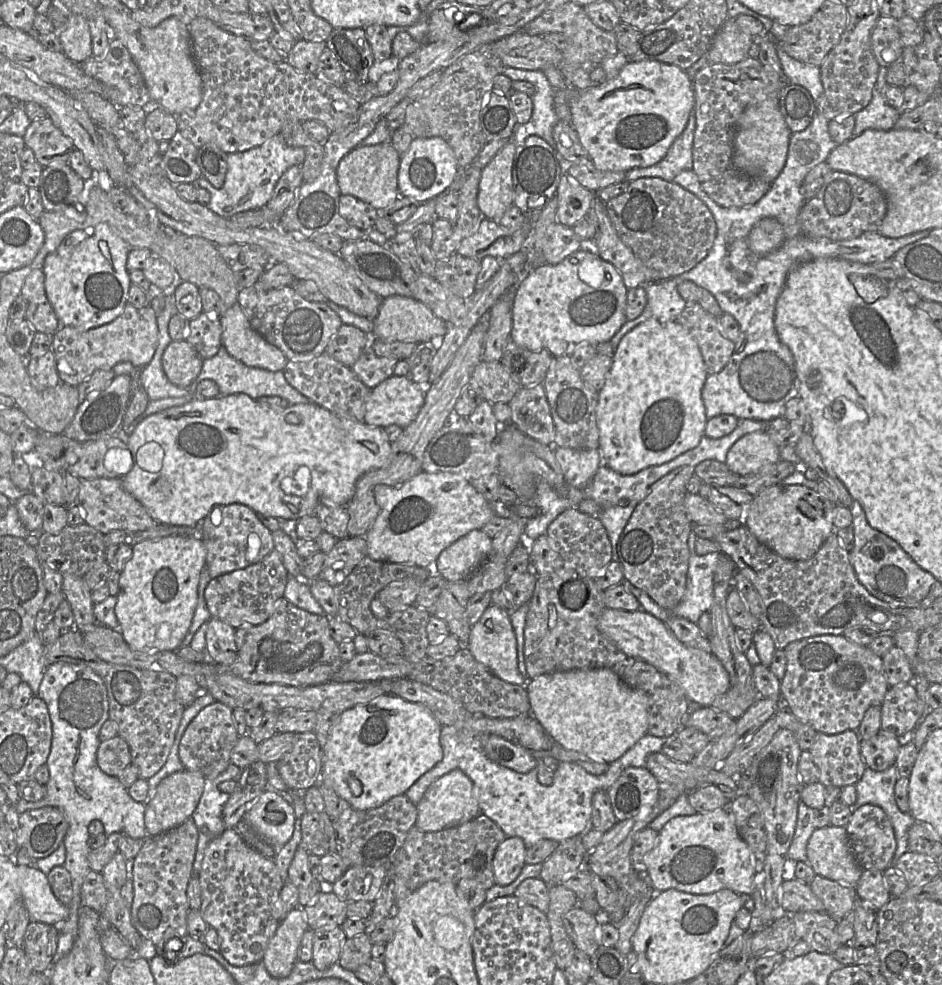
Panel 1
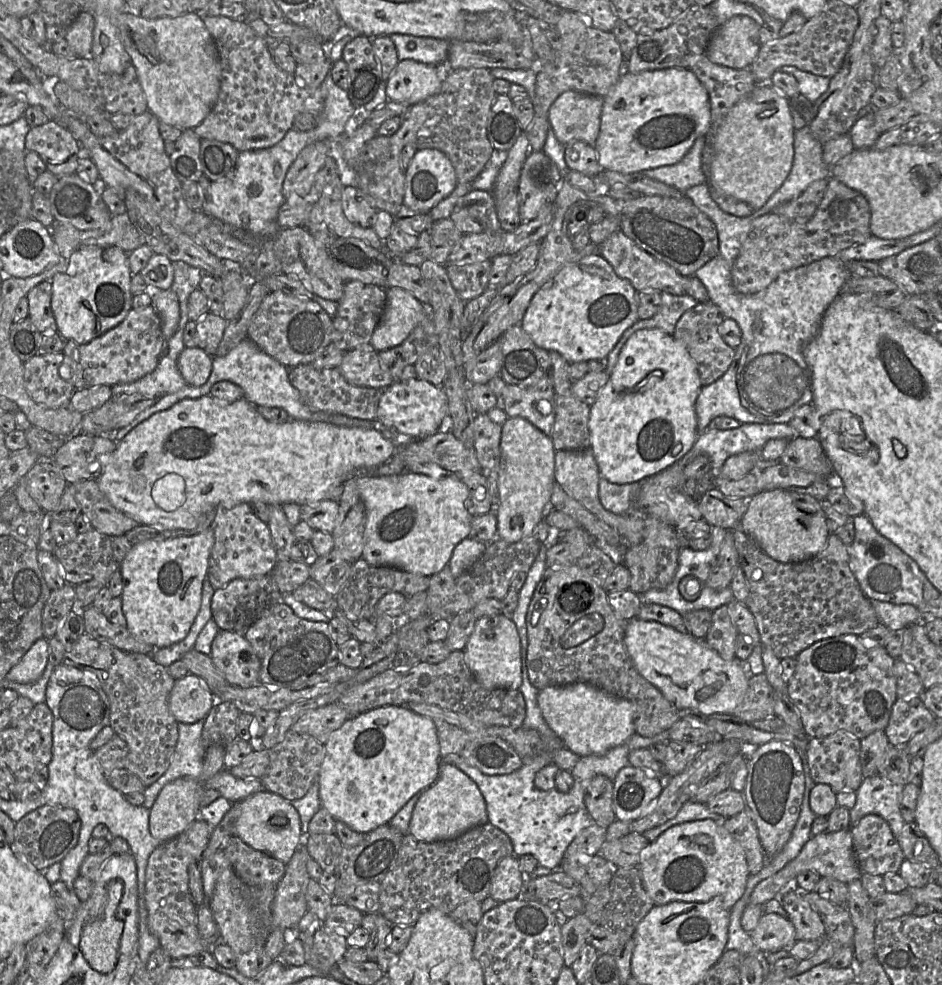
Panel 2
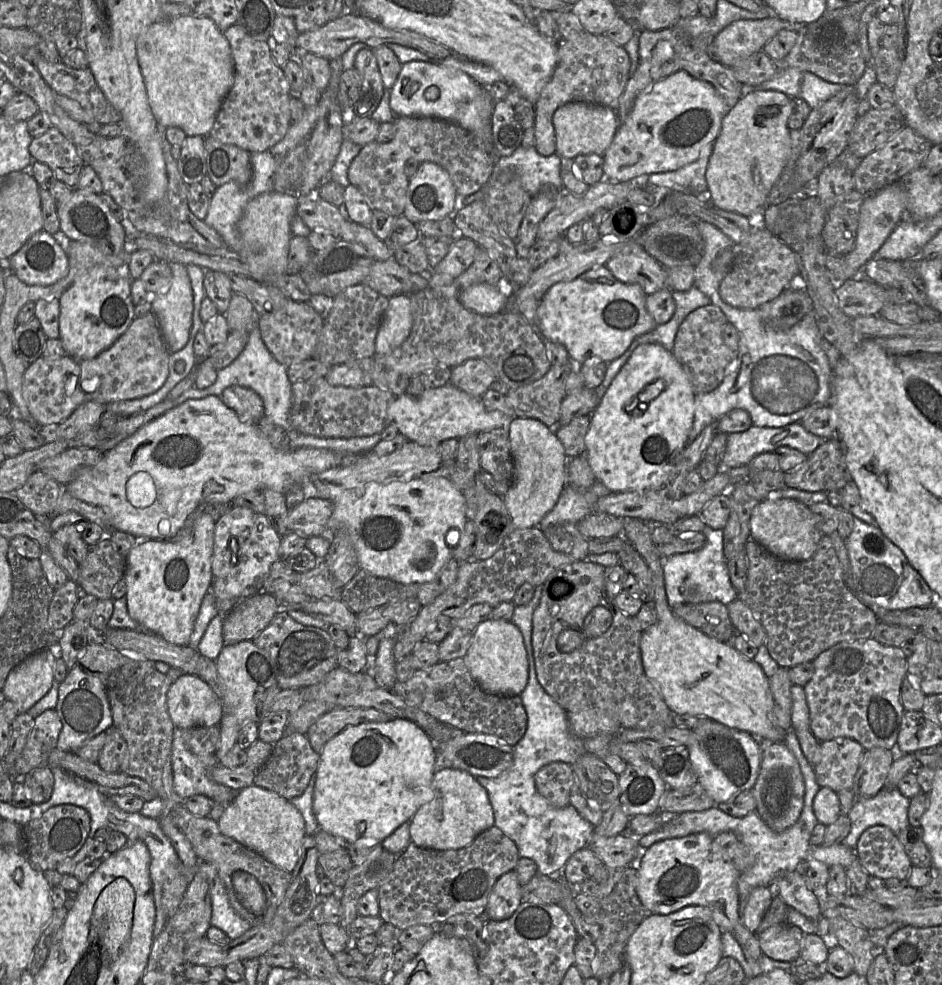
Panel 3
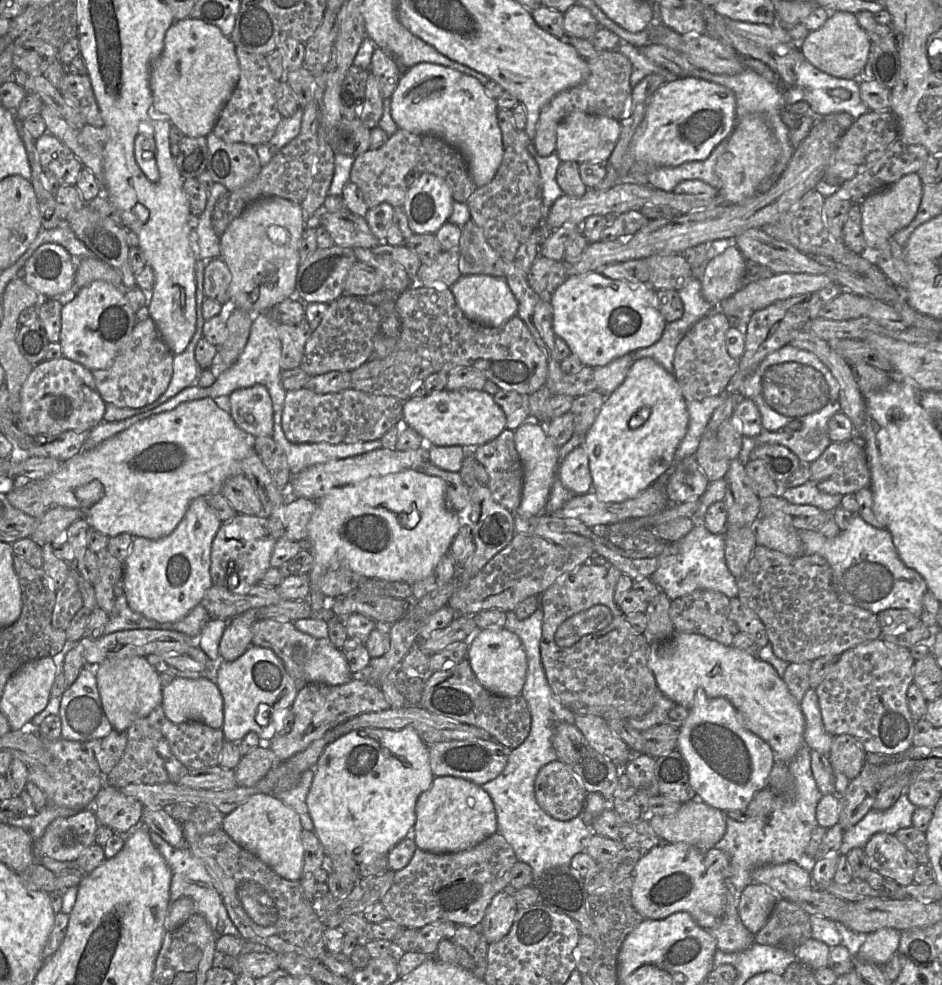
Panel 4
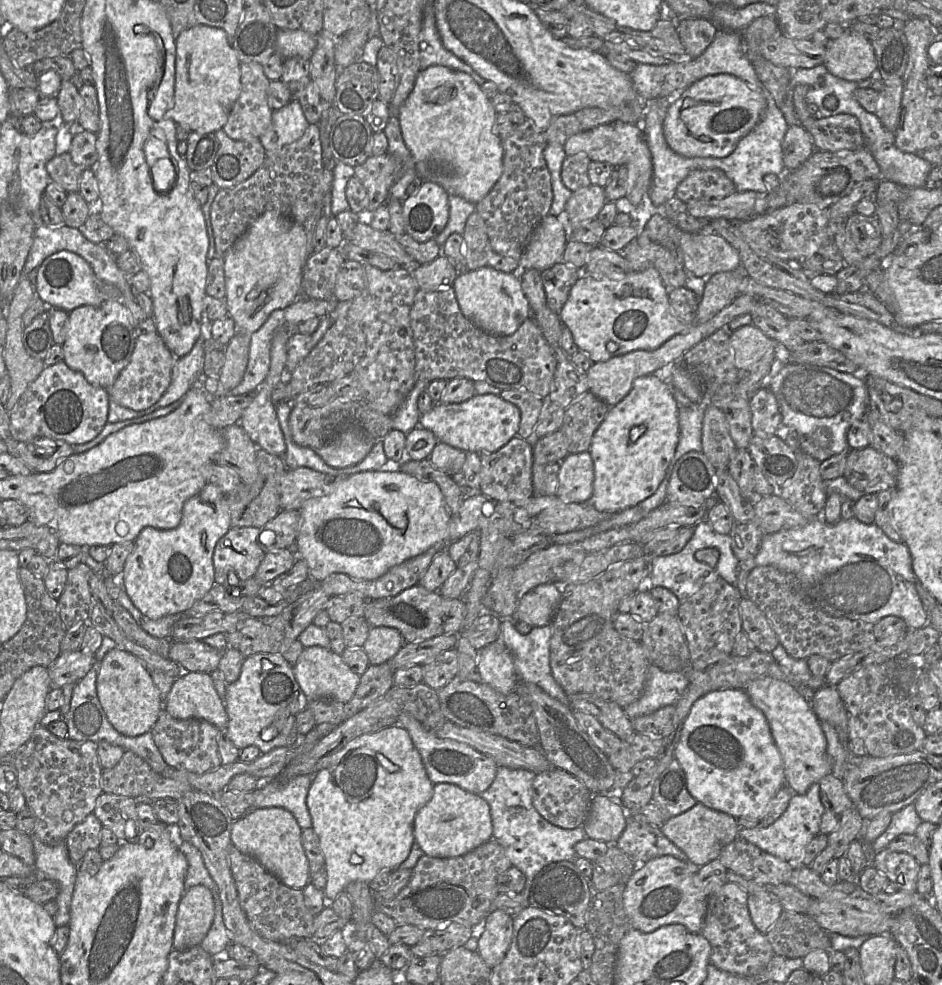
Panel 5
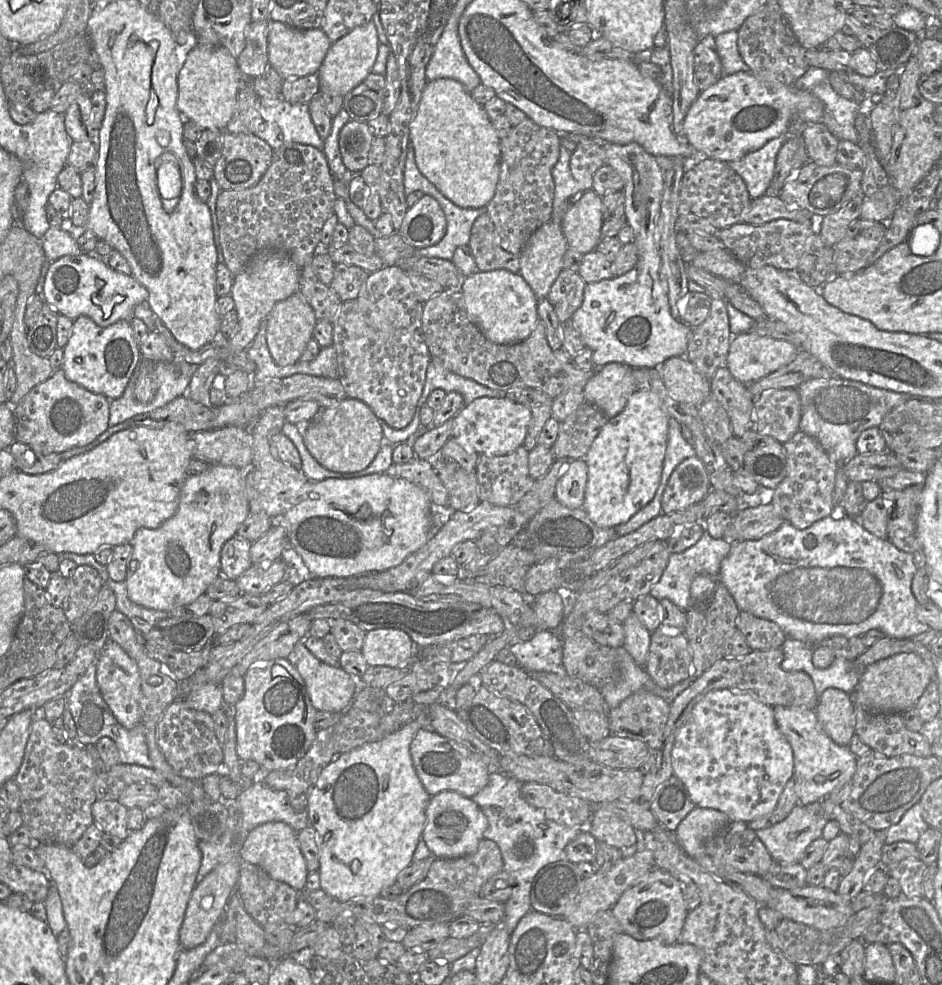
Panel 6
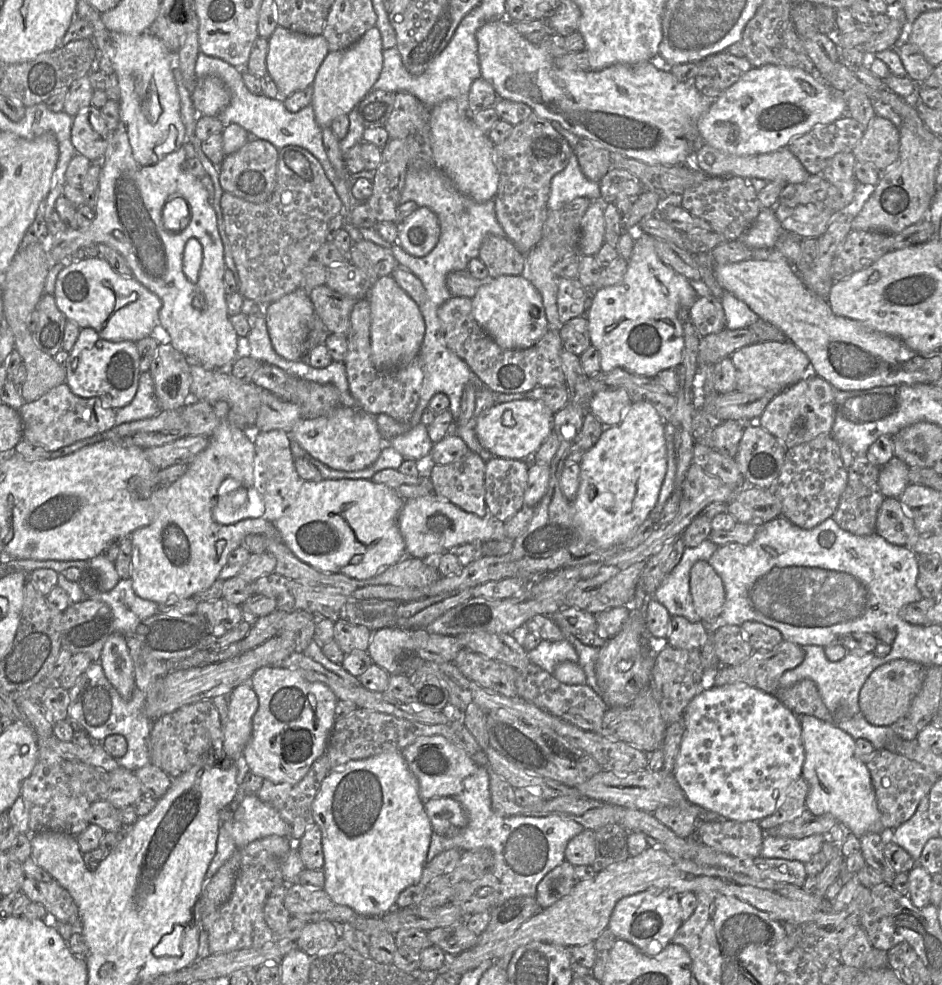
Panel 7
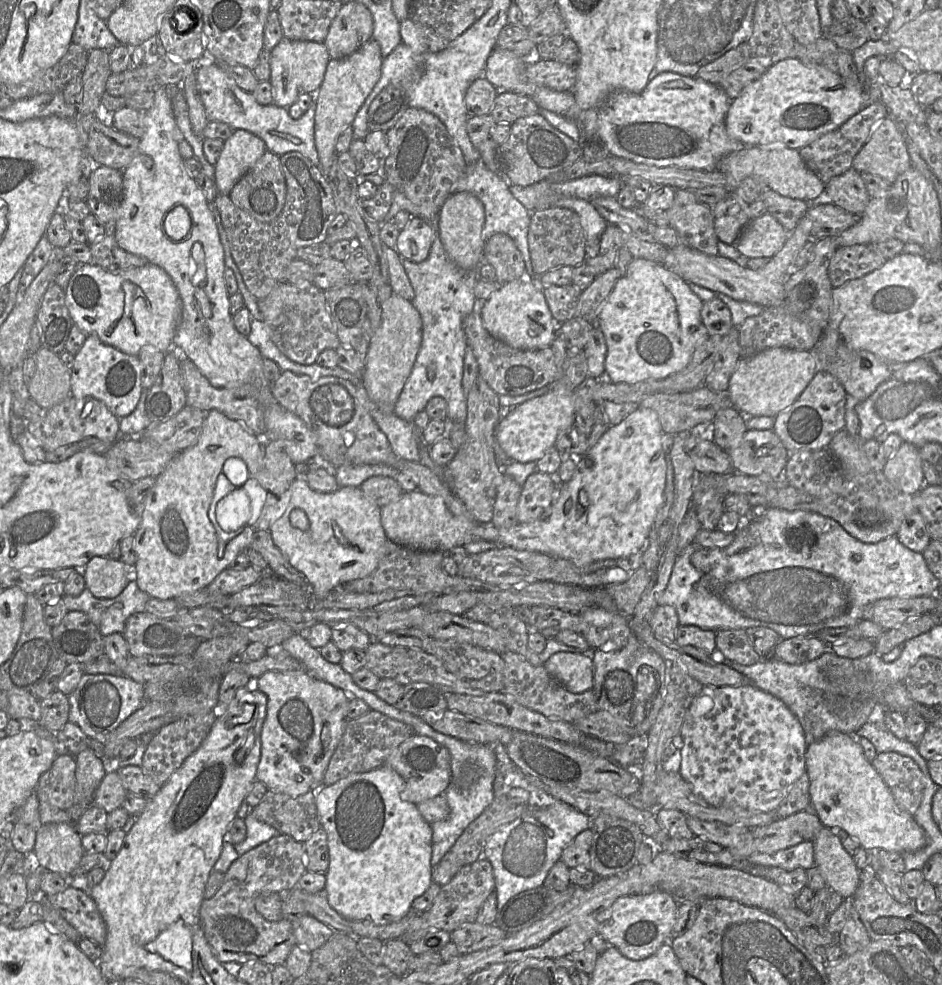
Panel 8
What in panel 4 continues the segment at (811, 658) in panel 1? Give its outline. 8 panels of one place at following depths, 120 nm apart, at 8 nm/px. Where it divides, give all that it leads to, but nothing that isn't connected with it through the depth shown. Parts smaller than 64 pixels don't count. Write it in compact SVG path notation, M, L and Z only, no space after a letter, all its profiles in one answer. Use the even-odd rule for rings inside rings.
M880 638L843 652L824 680L815 688L826 732L832 737L843 734L855 737L866 753L898 756L913 747L915 722L908 707L907 690L913 683L914 662L909 649L888 645Z

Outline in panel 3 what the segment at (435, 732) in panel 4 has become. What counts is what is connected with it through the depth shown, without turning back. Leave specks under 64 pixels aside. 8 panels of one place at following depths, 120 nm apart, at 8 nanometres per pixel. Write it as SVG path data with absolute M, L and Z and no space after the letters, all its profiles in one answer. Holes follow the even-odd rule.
M342 708L322 715L306 733L312 749L321 754L326 743L348 727L362 723L383 723L395 719L376 709Z

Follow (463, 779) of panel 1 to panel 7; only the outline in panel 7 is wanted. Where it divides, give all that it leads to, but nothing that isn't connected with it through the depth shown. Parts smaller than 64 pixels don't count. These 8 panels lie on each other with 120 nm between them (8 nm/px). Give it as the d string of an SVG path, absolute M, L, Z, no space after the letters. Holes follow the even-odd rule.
M436 797L424 801L424 809L434 833L451 838L468 824L468 817L454 797Z

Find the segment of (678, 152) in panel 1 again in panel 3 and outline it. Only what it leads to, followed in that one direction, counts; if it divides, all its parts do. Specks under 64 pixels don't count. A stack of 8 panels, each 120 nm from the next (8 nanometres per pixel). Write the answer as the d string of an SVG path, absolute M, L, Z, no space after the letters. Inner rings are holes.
M713 144L705 145L694 162L680 169L654 173L648 176L647 184L651 187L665 187L686 194L708 194L706 170L713 152Z

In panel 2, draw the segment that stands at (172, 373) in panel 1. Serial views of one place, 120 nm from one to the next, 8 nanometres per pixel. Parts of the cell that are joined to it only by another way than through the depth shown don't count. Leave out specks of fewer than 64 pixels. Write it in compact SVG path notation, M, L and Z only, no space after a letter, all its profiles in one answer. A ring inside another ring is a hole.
M198 347L182 350L177 366L187 385L200 387L206 383L212 370L212 358Z

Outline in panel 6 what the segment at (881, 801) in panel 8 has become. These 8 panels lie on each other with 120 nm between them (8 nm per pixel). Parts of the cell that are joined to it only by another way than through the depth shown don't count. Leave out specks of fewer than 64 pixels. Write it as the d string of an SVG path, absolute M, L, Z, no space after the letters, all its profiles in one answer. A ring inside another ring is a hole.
M774 706L778 728L793 750L795 792L799 803L808 805L823 800L835 788L849 782L856 770L857 757L849 746L836 744L823 730L815 710L801 707Z

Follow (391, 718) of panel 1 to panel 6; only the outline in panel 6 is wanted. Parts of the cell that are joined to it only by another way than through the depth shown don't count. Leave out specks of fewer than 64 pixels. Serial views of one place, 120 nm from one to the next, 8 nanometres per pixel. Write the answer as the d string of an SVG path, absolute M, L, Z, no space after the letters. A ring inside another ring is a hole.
M413 721L380 741L338 756L321 771L309 794L306 811L309 824L317 832L321 889L329 896L340 901L380 896L381 891L396 883L399 873L412 863L431 798L417 775L410 754L411 742L418 730L424 728Z

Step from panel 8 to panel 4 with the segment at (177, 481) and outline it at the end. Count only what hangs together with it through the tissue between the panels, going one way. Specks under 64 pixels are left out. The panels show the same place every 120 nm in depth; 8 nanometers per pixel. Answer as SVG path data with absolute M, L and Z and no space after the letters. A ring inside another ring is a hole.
M199 496L170 535L158 540L134 537L124 562L124 593L131 610L158 623L173 623L200 604L212 586L211 548L221 525L206 497Z

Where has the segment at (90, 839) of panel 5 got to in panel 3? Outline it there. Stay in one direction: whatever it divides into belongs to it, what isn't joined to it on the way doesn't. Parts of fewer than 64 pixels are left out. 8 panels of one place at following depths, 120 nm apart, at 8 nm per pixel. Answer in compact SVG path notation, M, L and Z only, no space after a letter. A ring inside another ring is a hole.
M61 804L45 811L38 819L22 827L24 854L28 860L42 870L54 870L57 865L74 856L83 846L90 830L88 812L75 805Z

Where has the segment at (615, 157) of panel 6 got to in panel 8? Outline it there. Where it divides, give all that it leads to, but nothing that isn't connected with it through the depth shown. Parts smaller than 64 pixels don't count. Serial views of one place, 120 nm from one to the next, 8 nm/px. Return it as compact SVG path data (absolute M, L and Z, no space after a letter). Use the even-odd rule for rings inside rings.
M634 258L628 269L614 285L604 302L594 326L603 332L607 344L605 358L606 376L613 383L637 383L661 380L682 371L689 363L695 349L707 340L708 331L701 319L703 302L689 284L662 264Z

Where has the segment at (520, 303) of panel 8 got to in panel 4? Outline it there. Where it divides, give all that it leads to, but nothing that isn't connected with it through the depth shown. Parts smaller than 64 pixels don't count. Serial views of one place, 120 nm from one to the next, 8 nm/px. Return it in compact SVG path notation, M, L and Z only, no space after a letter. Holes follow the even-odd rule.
M463 275L451 291L460 310L474 322L498 327L517 315L517 300L504 278Z

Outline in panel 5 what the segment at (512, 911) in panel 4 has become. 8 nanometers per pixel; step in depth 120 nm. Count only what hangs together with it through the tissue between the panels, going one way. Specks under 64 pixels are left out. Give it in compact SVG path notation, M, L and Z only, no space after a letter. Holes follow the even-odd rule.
M501 909L490 911L485 917L477 951L491 969L504 959L509 949L513 924L513 916Z

